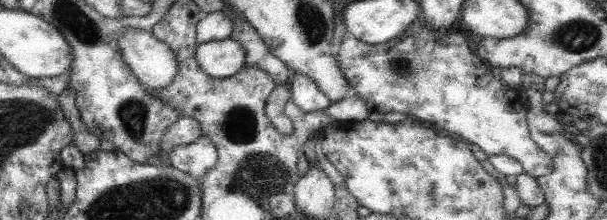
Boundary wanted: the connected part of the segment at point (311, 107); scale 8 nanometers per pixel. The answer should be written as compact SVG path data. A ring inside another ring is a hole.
M290 75L290 99L302 113L314 113L324 111L332 105L332 101L314 85L314 81L306 75Z

